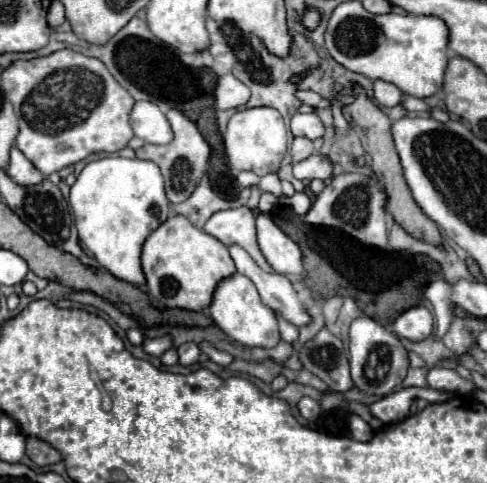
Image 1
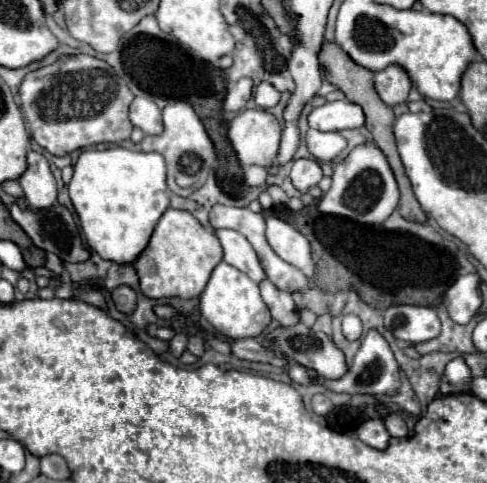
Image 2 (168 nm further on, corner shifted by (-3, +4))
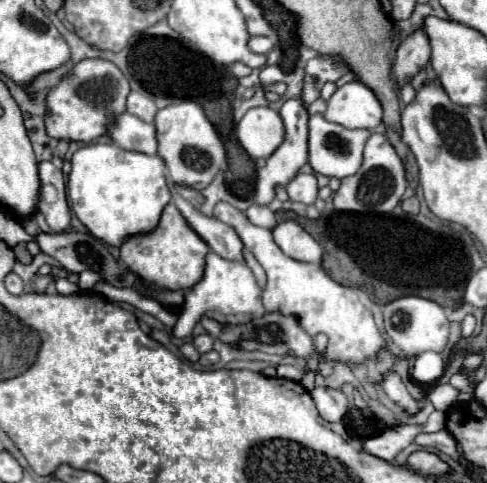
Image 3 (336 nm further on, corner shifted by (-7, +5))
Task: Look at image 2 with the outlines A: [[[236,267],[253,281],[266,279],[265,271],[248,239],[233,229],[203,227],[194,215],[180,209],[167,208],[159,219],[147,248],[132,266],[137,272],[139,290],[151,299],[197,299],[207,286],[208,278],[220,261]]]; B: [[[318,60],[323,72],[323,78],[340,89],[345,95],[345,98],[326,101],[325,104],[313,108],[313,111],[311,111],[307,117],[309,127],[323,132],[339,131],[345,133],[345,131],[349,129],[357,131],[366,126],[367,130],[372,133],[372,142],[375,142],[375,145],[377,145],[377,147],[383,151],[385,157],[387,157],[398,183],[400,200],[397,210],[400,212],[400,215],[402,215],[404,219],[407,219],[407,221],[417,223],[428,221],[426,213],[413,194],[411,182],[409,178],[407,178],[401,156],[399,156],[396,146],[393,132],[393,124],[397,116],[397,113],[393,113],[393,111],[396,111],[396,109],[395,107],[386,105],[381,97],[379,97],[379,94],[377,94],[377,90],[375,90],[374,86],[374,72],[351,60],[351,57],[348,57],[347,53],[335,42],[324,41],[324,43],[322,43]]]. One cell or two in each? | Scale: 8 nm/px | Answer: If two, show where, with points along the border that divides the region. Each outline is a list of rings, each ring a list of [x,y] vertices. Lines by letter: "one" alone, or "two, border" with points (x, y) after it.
A: two, border (211, 229), (222, 249), (222, 259)
B: two, border (345, 98), (353, 100), (360, 106), (364, 112), (365, 125)

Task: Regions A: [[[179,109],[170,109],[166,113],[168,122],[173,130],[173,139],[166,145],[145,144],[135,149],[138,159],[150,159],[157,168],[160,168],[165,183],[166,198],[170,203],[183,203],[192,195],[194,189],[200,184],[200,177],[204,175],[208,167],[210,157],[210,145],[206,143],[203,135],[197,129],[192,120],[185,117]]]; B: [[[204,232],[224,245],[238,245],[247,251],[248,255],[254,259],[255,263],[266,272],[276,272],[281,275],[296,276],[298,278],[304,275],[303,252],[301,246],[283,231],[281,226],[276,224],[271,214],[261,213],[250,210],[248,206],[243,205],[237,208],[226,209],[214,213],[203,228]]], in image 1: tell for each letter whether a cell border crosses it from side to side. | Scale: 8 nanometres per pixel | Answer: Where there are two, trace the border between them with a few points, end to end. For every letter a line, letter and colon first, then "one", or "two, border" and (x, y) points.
A: one
B: two, border (256, 213), (254, 216), (256, 242), (262, 256), (273, 271)

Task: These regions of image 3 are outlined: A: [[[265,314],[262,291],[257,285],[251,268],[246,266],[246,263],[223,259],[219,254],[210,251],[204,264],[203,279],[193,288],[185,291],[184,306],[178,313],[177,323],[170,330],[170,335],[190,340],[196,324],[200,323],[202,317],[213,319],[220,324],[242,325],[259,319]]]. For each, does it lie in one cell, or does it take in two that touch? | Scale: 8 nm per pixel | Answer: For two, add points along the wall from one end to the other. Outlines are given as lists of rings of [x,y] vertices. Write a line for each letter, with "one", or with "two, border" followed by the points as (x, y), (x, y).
A: one

